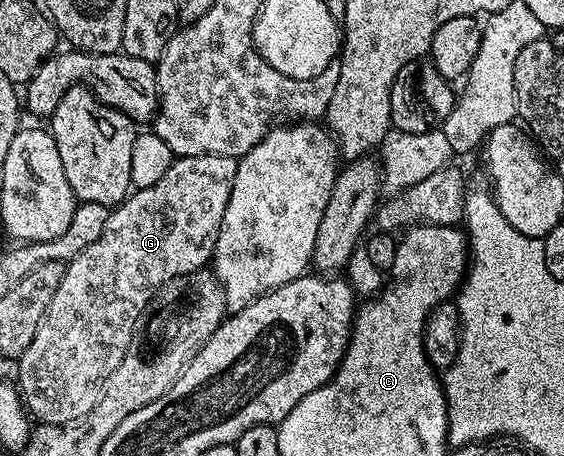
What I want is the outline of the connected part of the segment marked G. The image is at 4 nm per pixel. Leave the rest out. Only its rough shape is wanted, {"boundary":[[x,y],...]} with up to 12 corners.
{"boundary":[[184,155],[64,266],[17,360],[77,423],[139,316],[212,262],[237,160]]}

